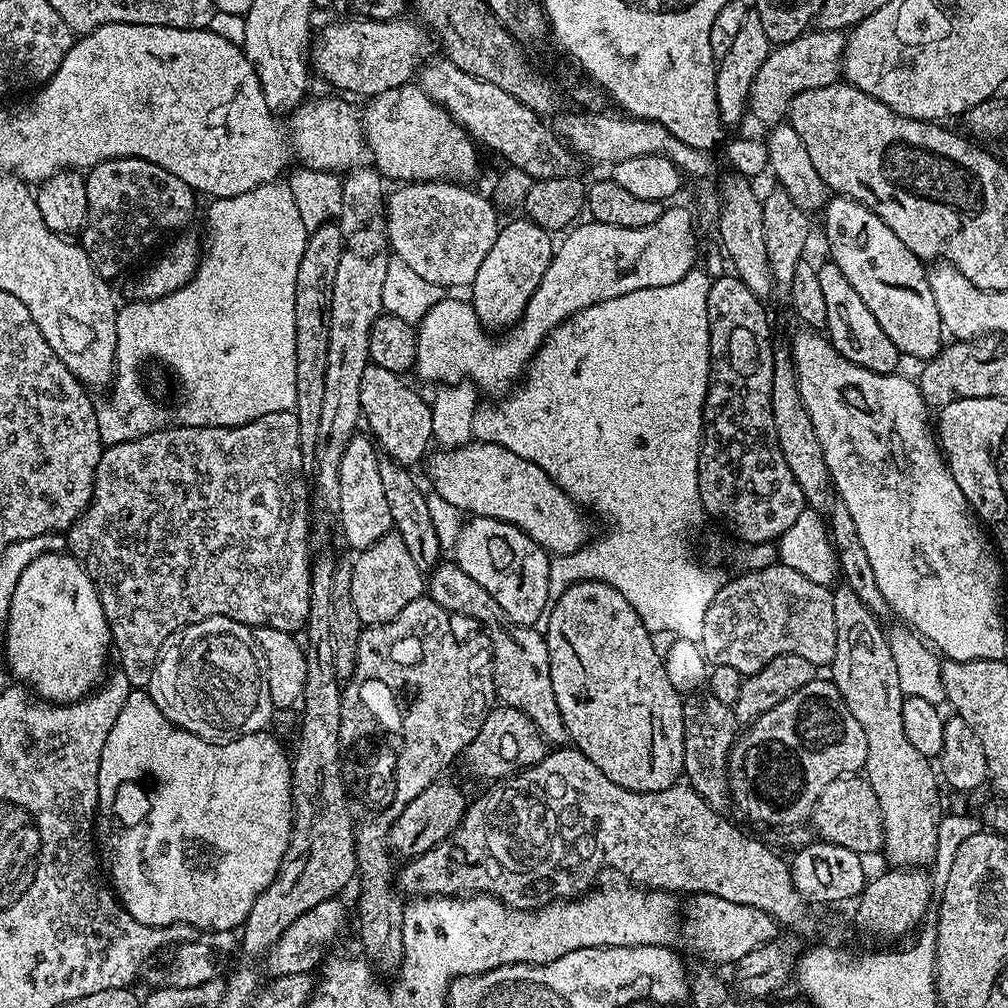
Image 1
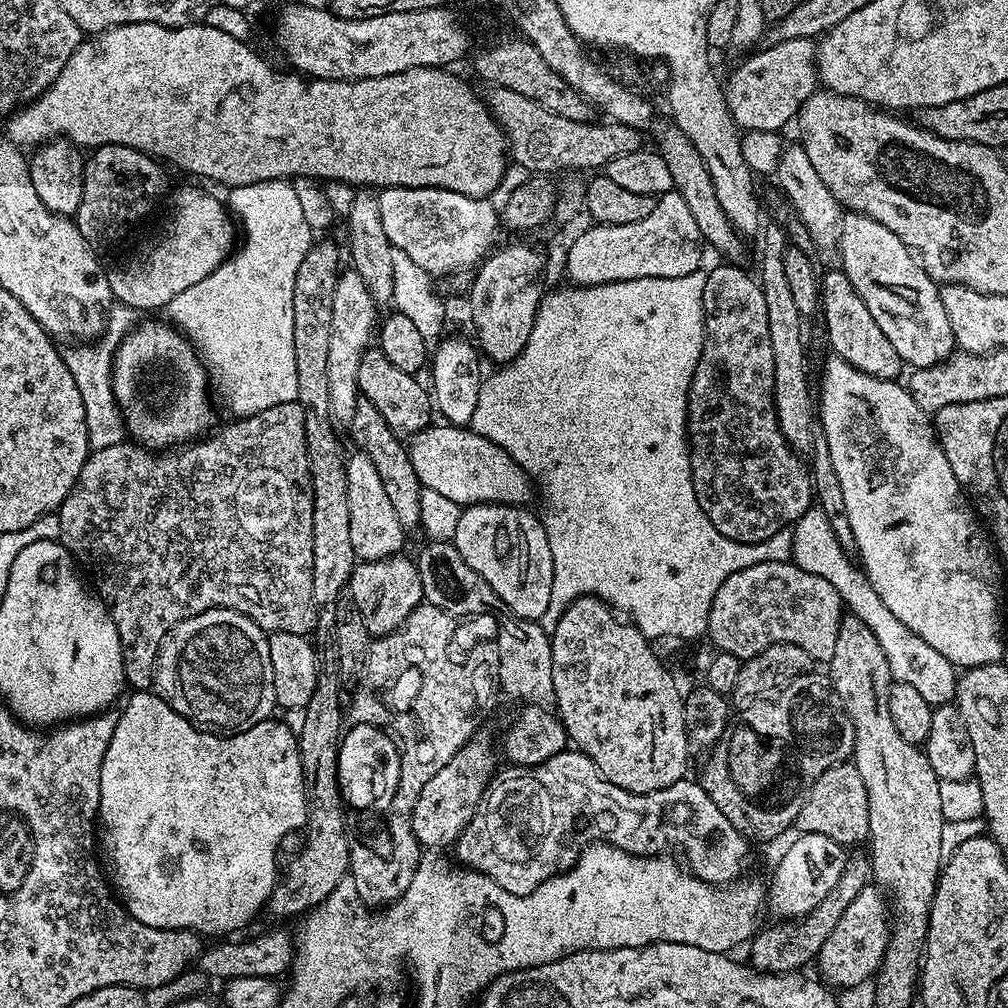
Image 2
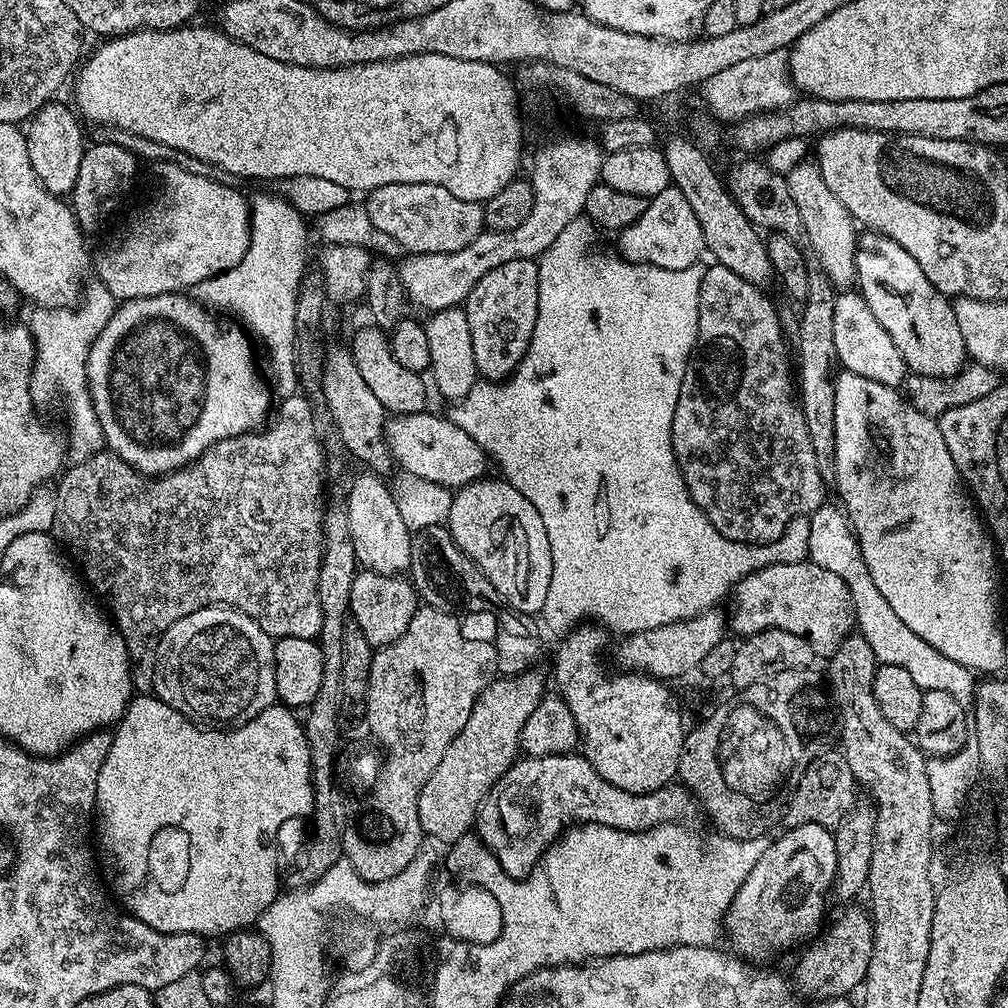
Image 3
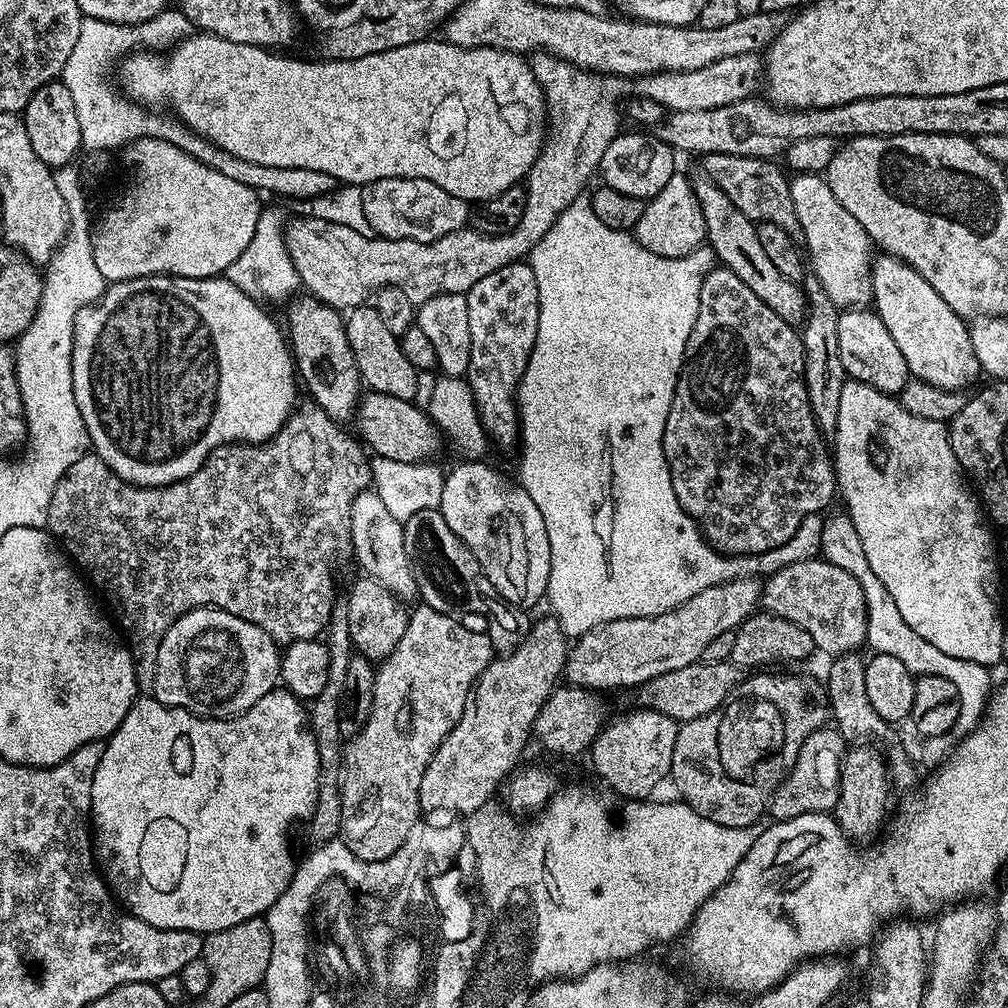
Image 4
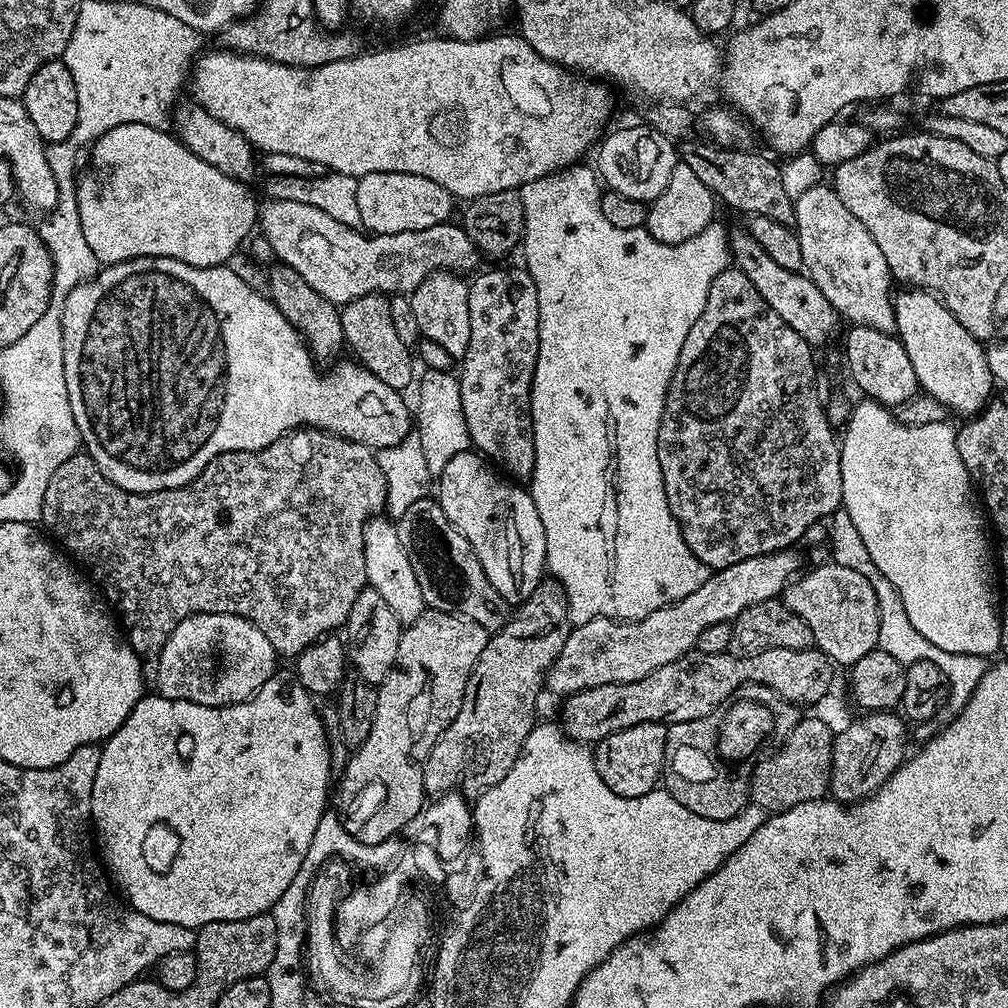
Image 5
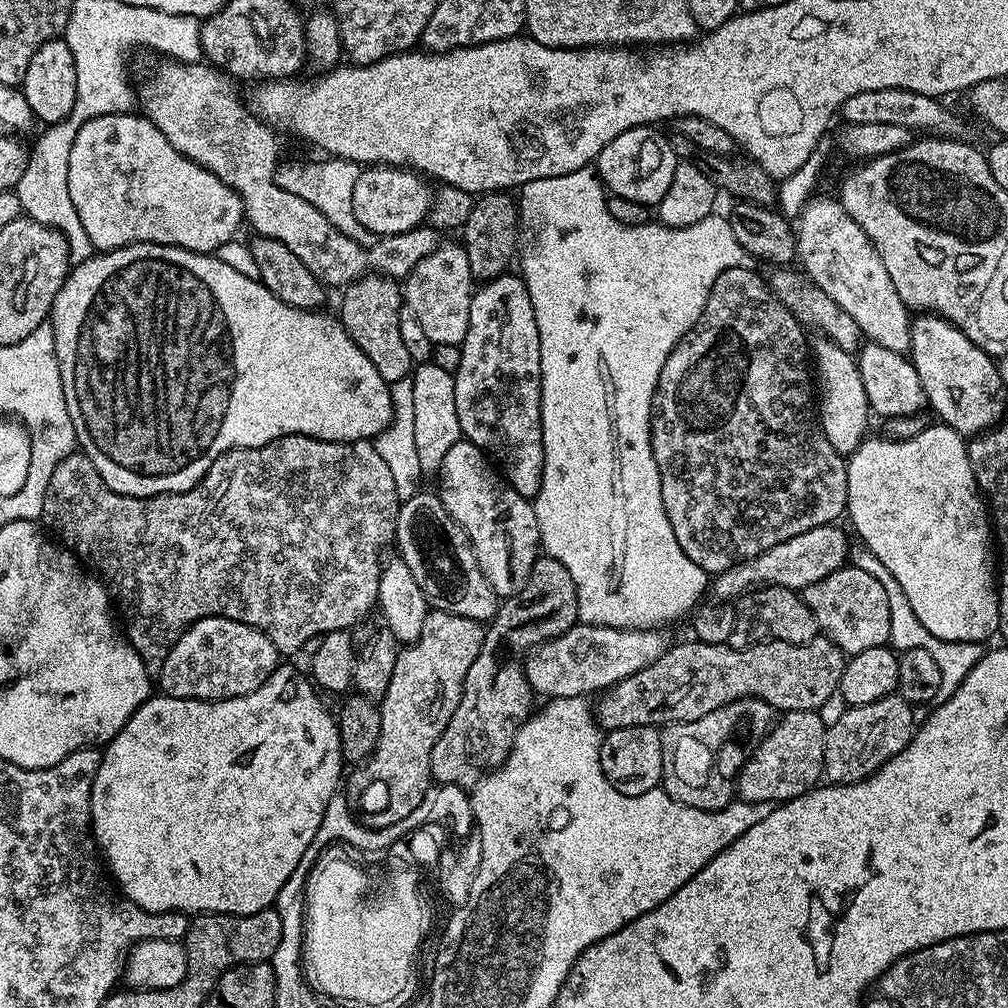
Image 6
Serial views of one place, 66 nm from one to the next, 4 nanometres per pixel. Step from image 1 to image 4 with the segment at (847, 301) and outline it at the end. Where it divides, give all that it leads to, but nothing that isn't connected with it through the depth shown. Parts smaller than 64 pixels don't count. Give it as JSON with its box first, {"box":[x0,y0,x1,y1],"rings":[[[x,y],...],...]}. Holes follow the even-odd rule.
{"box":[838,307,910,394],"rings":[[[867,307],[841,311],[838,318],[838,351],[842,354],[845,377],[889,394],[898,394],[908,385],[910,373],[906,358],[902,358],[902,350],[898,350],[894,338],[890,338],[890,330],[886,330],[882,318]]]}

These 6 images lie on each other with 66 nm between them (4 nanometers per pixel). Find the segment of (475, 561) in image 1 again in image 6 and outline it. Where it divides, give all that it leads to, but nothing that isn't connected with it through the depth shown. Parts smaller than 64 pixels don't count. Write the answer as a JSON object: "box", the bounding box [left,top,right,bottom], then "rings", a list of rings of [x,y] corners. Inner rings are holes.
{"box":[438,438,542,598],"rings":[[[463,438],[446,450],[446,458],[442,458],[438,473],[439,480],[440,501],[446,506],[450,518],[464,527],[478,558],[478,566],[497,597],[507,598],[522,590],[542,548],[532,500],[508,485],[484,449]]]}

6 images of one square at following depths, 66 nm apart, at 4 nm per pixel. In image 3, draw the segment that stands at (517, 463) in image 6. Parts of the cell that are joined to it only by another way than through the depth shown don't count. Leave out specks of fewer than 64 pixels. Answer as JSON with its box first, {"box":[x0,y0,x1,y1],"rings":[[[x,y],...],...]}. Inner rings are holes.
{"box":[463,260,540,380],"rings":[[[536,260],[506,262],[506,266],[490,270],[490,274],[486,274],[486,278],[470,290],[463,309],[470,322],[470,342],[474,342],[476,370],[483,379],[506,380],[522,362],[538,318],[539,273],[540,265]]]}

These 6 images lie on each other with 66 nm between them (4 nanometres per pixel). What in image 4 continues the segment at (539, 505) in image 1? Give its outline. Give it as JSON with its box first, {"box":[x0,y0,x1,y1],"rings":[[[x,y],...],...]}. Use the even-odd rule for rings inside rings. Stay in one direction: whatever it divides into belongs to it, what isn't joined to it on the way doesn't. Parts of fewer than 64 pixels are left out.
{"box":[358,391,442,462],"rings":[[[369,391],[358,405],[358,421],[363,443],[375,455],[394,458],[394,462],[428,462],[433,459],[436,447],[442,441],[441,433],[432,423],[427,411],[411,400],[394,398],[381,392]]]}

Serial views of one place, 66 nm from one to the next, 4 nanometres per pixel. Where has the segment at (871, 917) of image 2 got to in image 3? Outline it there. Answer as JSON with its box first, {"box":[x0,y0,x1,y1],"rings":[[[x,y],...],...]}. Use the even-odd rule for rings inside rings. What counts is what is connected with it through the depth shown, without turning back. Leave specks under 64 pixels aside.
{"box":[794,906,874,1001],"rings":[[[854,906],[845,907],[848,909],[829,926],[828,933],[826,928],[823,935],[813,939],[803,949],[805,952],[801,954],[800,961],[796,964],[796,984],[794,980],[795,991],[801,997],[812,996],[813,1001],[848,998],[867,978],[870,954],[874,946],[872,918],[865,909],[863,912],[860,908],[850,907]]]}

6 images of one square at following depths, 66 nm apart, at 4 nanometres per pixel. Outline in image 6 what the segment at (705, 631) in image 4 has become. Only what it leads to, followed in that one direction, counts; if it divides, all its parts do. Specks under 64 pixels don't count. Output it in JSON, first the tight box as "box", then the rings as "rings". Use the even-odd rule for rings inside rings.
{"box":[524,524,849,698],"rings":[[[823,524],[794,538],[786,538],[786,542],[778,542],[778,546],[770,546],[770,550],[754,558],[730,566],[730,570],[715,573],[710,584],[710,592],[716,595],[713,597],[717,601],[732,602],[735,601],[735,596],[744,598],[753,590],[765,586],[803,590],[814,586],[814,582],[822,582],[826,574],[845,567],[849,556],[847,534],[836,524]],[[578,622],[570,630],[566,630],[566,634],[548,640],[544,644],[539,644],[527,653],[524,660],[524,673],[537,697],[583,696],[588,698],[591,697],[591,692],[603,693],[622,678],[630,678],[630,674],[653,664],[666,650],[664,636],[660,632],[663,631],[656,628],[607,628],[601,624],[581,624]]]}

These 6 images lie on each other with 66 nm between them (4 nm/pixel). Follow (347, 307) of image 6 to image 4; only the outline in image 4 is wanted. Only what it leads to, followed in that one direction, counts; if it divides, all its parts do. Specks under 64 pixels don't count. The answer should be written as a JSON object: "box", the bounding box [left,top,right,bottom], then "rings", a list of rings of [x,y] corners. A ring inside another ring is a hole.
{"box":[346,306,421,400],"rings":[[[361,306],[347,313],[346,338],[350,338],[350,350],[354,350],[354,362],[360,371],[360,379],[371,391],[403,400],[417,399],[421,373],[410,366],[406,354],[402,354],[400,338],[390,333],[375,306]]]}

